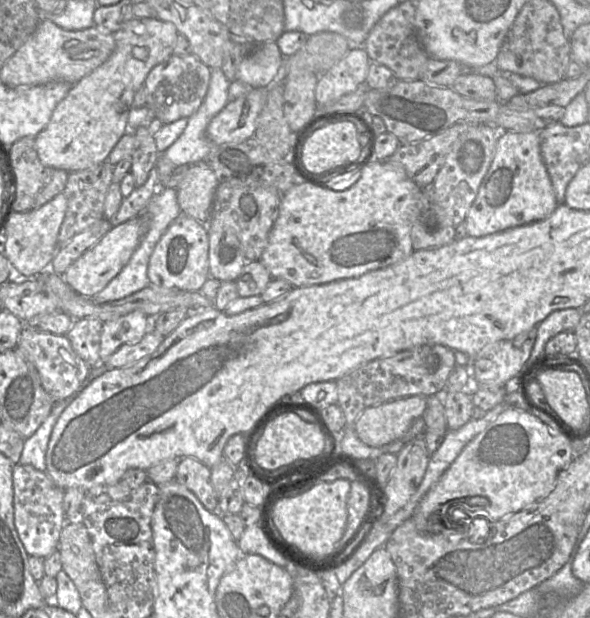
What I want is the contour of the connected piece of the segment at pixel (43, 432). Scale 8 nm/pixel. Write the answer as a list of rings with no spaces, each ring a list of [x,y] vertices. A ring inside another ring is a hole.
[[[76,394],[67,399],[56,402],[48,417],[42,422],[39,428],[27,439],[19,459],[22,465],[32,465],[35,469],[46,472],[46,452],[49,439],[55,423],[61,413],[70,404]]]

